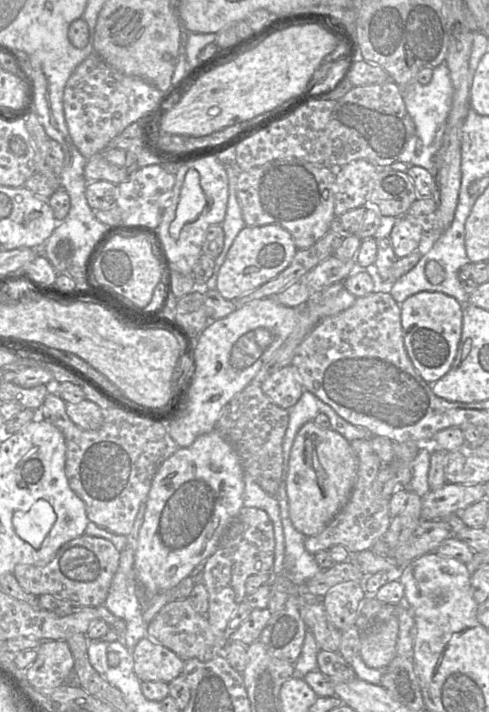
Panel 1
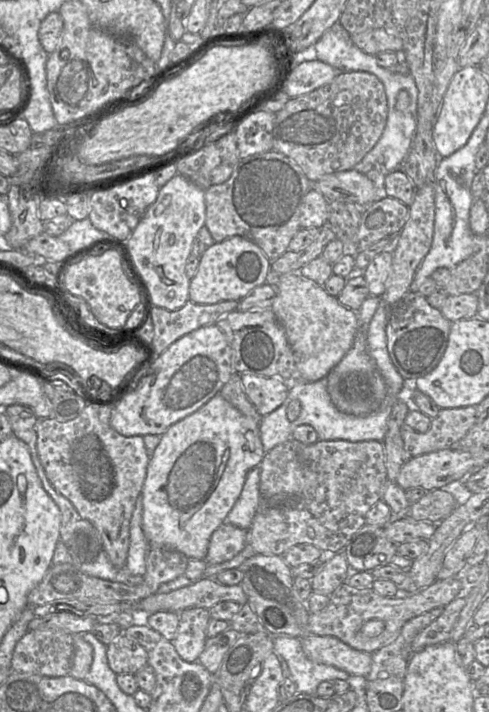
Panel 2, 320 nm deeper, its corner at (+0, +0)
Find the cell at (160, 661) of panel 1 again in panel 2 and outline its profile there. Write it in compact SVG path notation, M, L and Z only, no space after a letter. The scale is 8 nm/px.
M123 634L107 645L107 660L116 674L134 675L148 665L148 655L144 647Z

